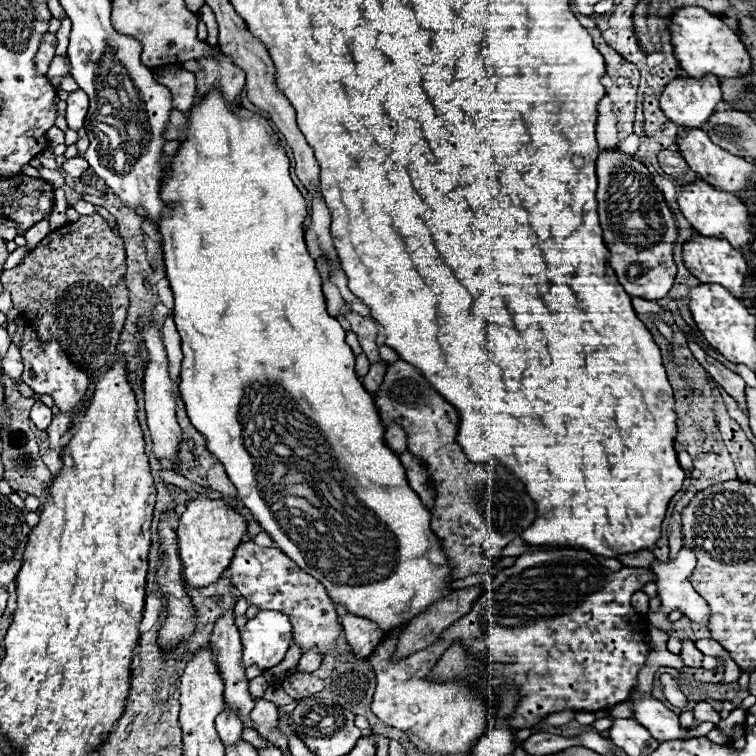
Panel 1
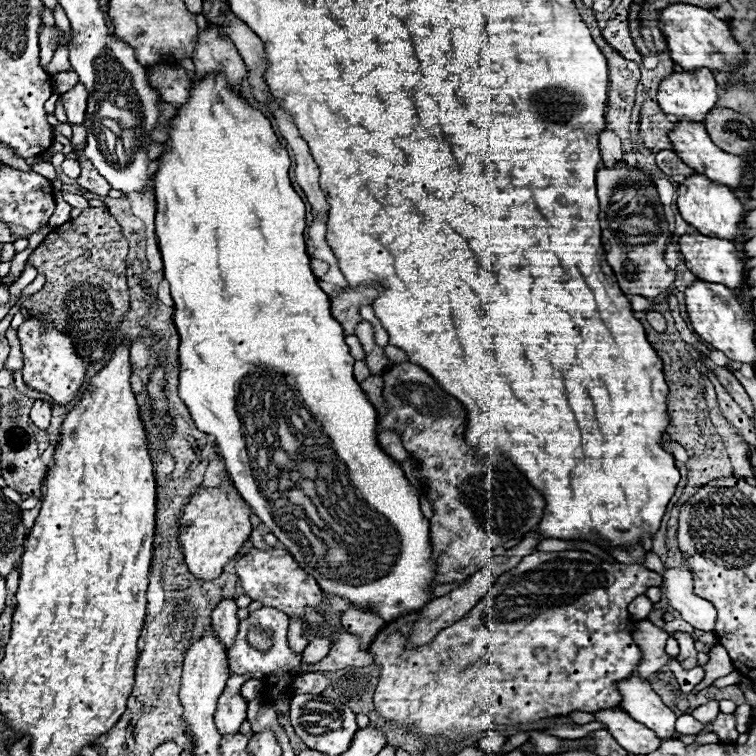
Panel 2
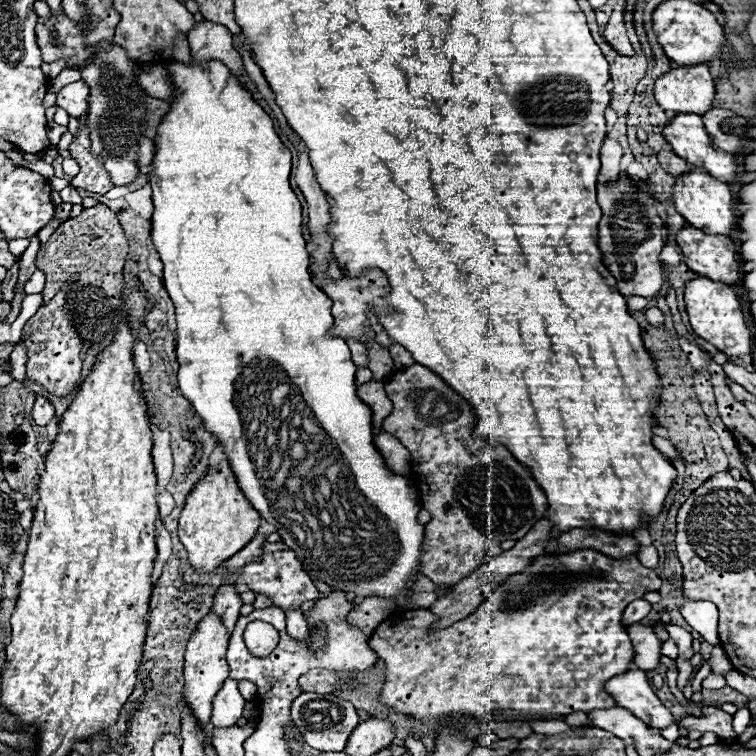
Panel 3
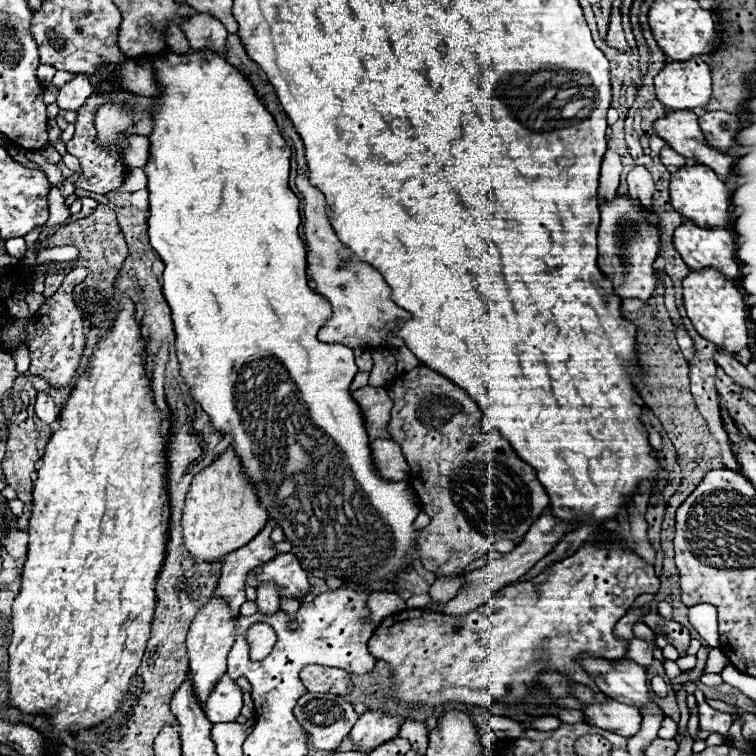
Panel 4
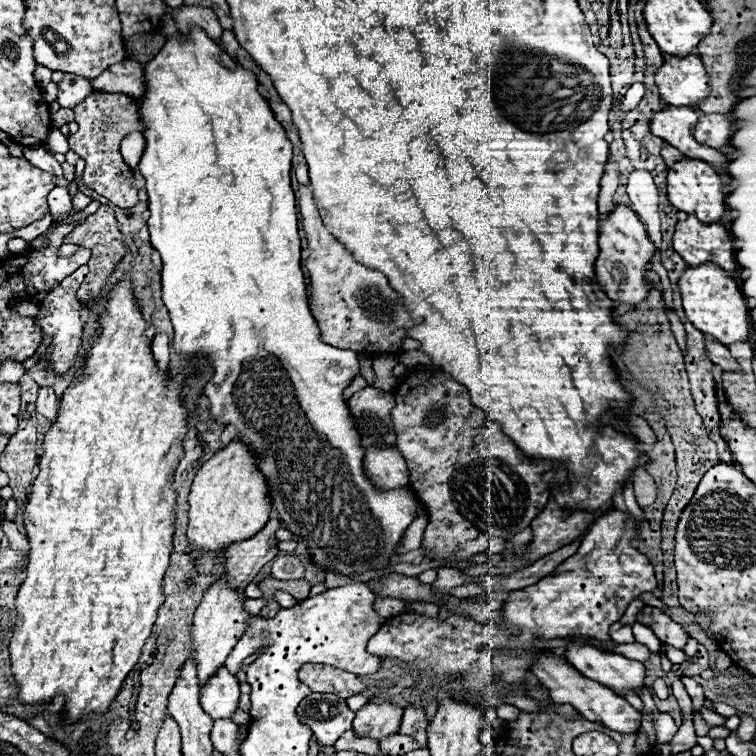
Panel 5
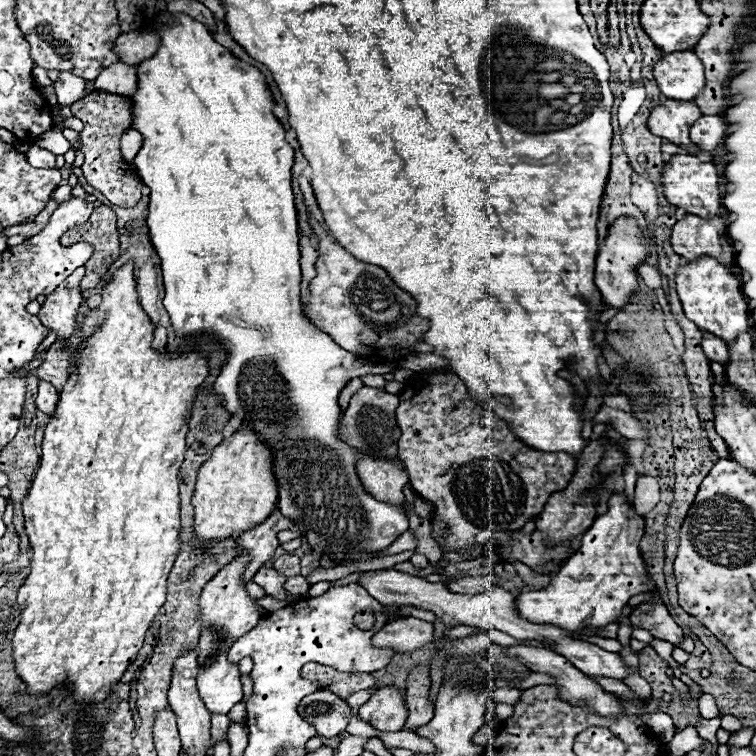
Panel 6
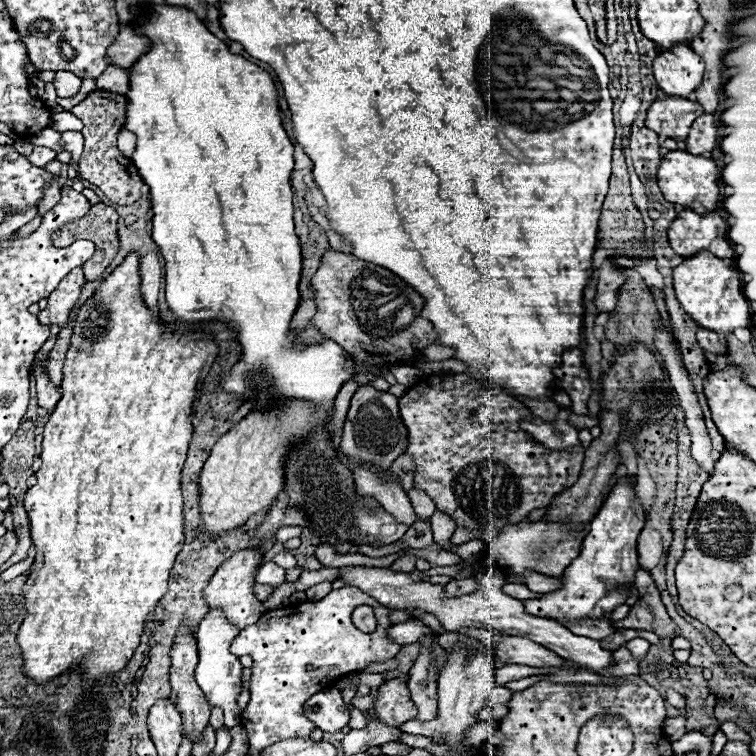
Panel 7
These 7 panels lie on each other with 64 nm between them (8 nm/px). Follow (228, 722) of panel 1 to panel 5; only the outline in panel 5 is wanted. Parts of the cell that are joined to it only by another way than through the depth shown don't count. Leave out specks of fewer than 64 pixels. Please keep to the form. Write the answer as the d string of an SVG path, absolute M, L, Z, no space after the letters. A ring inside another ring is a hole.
M226 666L218 668L216 674L200 686L200 704L214 718L230 718L238 708L240 700L240 684L236 674L226 670Z

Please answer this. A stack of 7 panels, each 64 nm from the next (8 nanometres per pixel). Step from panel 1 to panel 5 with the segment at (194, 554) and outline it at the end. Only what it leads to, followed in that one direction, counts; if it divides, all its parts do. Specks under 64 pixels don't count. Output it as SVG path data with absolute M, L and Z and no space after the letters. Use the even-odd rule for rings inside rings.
M234 438L198 470L188 502L188 540L196 548L220 550L254 536L270 518L270 488L258 470L258 456L240 438Z

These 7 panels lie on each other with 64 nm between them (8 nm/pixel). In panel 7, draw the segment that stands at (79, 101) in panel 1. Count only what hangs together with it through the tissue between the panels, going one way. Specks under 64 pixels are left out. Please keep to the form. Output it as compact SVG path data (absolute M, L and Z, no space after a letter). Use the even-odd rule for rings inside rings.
M60 70L56 72L56 78L54 78L54 86L56 86L56 92L60 98L68 98L68 96L74 96L78 90L80 90L80 78L66 72L66 70Z

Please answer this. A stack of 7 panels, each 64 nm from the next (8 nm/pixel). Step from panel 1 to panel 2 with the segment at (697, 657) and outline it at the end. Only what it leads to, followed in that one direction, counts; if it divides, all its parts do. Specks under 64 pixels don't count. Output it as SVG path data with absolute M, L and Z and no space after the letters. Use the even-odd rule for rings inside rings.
M674 632L672 634L676 640L678 640L678 644L680 644L680 656L676 658L678 662L680 662L681 666L684 666L686 670L690 670L690 668L694 668L694 666L698 666L698 662L696 662L696 648L694 648L694 638L690 636L690 634L686 634L686 632Z

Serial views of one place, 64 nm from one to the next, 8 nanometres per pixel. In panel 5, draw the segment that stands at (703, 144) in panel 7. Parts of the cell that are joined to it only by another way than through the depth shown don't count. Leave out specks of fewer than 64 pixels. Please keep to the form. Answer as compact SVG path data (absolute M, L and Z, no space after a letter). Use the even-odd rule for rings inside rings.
M704 114L694 128L694 138L698 138L698 142L704 146L722 148L734 134L732 126L734 120L730 118L730 114Z

